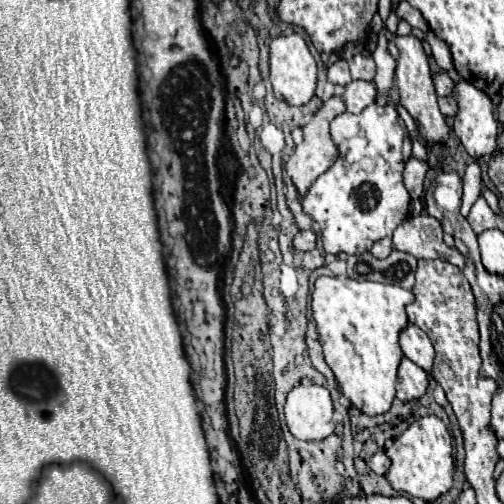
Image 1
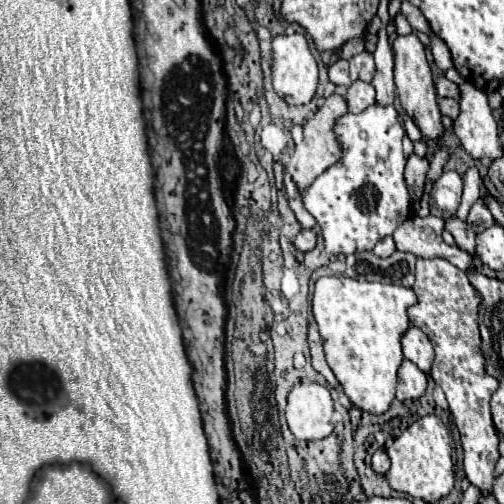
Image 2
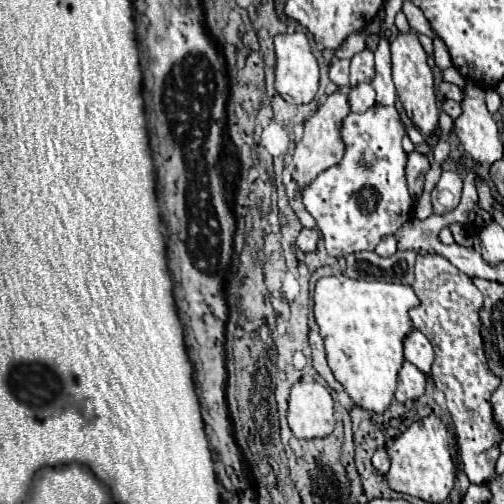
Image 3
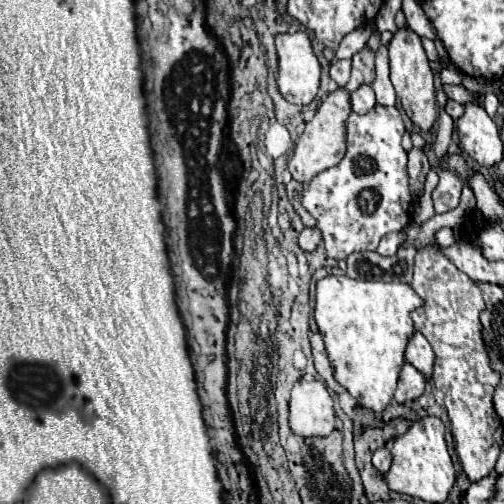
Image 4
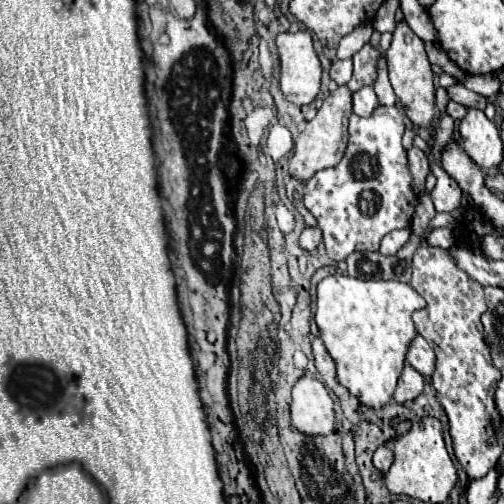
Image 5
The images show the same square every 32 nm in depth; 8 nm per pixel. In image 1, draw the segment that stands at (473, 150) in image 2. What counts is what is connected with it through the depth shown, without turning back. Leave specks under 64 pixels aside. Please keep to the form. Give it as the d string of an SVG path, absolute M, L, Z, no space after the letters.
M466 80L456 84L456 100L458 100L458 114L454 118L454 132L460 138L462 146L466 148L466 152L472 158L480 158L480 160L488 160L492 156L498 154L498 122L494 118L494 106L488 98L486 92L480 92L474 84L468 84Z

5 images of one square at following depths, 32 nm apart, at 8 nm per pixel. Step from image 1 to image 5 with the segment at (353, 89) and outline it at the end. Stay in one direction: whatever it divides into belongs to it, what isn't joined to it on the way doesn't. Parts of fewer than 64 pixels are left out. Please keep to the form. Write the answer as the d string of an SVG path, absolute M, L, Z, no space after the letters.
M364 86L358 92L354 92L352 102L354 102L354 114L358 116L370 116L378 108L378 96L370 86Z

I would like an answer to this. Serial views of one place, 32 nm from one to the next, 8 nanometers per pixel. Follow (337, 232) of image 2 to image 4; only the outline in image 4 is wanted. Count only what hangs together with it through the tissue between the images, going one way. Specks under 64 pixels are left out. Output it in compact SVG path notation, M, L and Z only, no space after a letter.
M376 104L372 112L360 116L350 114L346 124L346 156L338 166L332 166L320 174L316 174L306 186L304 186L304 208L318 220L318 228L324 238L326 254L334 260L344 260L348 254L358 250L376 250L382 236L388 232L404 230L410 224L412 212L414 212L414 196L410 194L408 186L408 170L406 170L406 150L402 148L402 136L404 136L404 120L398 108L386 108Z

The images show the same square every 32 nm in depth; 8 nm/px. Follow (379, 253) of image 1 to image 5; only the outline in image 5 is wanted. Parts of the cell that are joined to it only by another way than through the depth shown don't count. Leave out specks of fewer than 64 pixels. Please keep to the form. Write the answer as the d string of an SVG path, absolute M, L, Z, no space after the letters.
M392 230L388 236L384 236L382 244L380 244L380 252L390 256L390 254L396 254L410 238L410 232L408 230Z

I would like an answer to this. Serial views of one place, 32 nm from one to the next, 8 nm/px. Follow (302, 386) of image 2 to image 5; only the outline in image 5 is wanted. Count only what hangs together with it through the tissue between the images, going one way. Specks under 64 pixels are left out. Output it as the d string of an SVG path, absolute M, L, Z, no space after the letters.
M302 376L292 390L292 424L296 430L318 436L330 434L334 430L334 400L330 398L326 386L318 378Z

